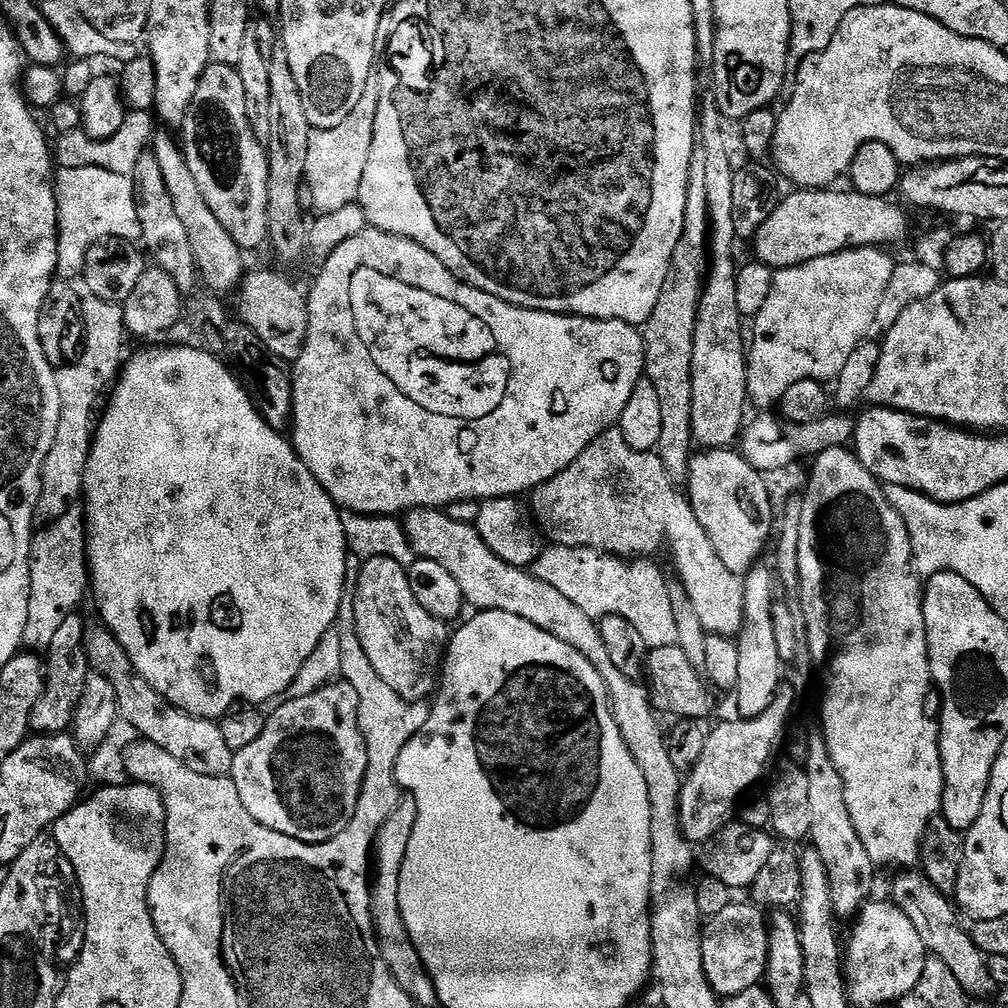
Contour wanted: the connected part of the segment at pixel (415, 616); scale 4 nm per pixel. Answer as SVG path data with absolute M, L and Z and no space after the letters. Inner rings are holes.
M375 557L365 560L359 565L360 573L356 576L356 593L351 593L354 602L354 622L356 623L356 639L366 654L370 666L398 694L409 702L424 702L437 691L438 681L442 676L442 665L446 655L450 628L443 620L436 620L414 598L410 590L406 568L388 557Z

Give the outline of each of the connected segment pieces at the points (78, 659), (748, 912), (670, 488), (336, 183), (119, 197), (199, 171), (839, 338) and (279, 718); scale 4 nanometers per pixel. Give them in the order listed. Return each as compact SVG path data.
M73 614L62 622L62 626L54 633L54 642L46 650L44 665L44 693L38 698L38 706L30 714L29 729L42 736L64 734L71 729L72 717L82 698L82 690L86 686L86 678L90 675L88 659L84 653L83 619Z
M732 902L726 910L707 921L700 941L702 966L708 985L717 997L737 996L742 990L757 987L765 979L768 931L765 913L751 902Z
M609 430L601 434L598 439L590 446L586 446L586 450L582 450L582 454L578 454L578 458L574 458L574 462L570 462L570 466L566 470L559 472L554 478L547 480L542 486L532 489L530 499L532 499L531 515L536 515L535 523L538 525L539 531L549 536L553 545L570 548L592 548L594 551L607 553L609 556L621 558L652 558L654 554L663 546L664 540L668 543L668 548L672 551L672 564L676 567L678 575L678 583L686 590L686 594L690 600L690 606L694 608L694 614L698 616L698 622L704 627L705 633L713 636L724 636L732 638L740 631L740 627L744 624L744 590L741 581L732 575L730 570L726 570L726 566L722 566L722 562L718 558L718 554L714 554L712 543L706 538L706 534L702 530L702 526L698 522L698 518L692 512L692 505L688 503L683 495L676 493L677 485L666 474L666 468L662 466L662 458L655 451L636 452L624 440L619 430Z
M366 98L350 114L342 126L330 130L313 131L310 138L310 150L306 150L306 187L313 195L313 206L317 213L323 214L342 210L360 199L362 174L366 174L366 162L370 158L372 145L372 127L376 117L376 101Z
M96 166L60 168L54 176L58 220L58 266L56 276L76 282L84 275L84 255L101 242L136 242L140 224L136 221L134 185L131 176L114 174Z
M209 63L198 82L198 94L182 125L182 151L202 190L202 198L214 210L214 218L242 250L267 241L268 153L246 114L246 90L235 68Z
M876 246L854 248L847 252L839 252L833 256L823 256L793 268L781 268L773 275L770 298L766 298L766 306L762 306L760 313L754 317L753 324L756 325L752 328L752 336L750 332L750 343L746 348L748 357L748 398L753 405L757 404L758 407L764 408L760 410L772 410L779 405L782 394L786 394L786 390L790 390L790 386L794 386L796 382L802 382L803 380L835 381L837 374L842 370L842 366L846 366L846 358L850 358L850 354L854 354L854 350L858 345L863 344L869 333L873 331L875 315L878 314L879 303L882 302L883 294L891 282L894 267L894 260L891 260L884 252L887 251Z
M337 682L308 690L297 700L285 699L280 709L265 719L262 734L242 750L232 753L230 777L250 816L272 832L303 844L321 844L346 830L366 774L366 750L360 735L360 699L354 686Z

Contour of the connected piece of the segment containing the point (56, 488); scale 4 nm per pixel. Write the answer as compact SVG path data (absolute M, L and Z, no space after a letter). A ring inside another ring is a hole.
M85 295L81 299L80 313L83 320L84 343L82 356L76 364L55 371L55 386L58 387L59 420L58 434L46 462L42 466L38 506L35 507L33 525L45 528L53 524L68 510L77 505L84 495L84 463L88 461L88 451L92 448L94 435L94 406L101 396L119 377L124 360L124 310L121 305L102 302L101 299Z

